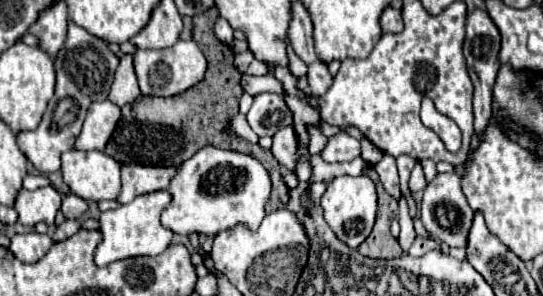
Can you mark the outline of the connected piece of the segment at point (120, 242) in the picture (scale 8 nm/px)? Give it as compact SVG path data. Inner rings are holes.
M154 191L146 195L138 195L132 203L120 205L118 209L104 211L100 215L100 231L104 235L102 243L94 251L94 261L98 267L104 267L112 261L128 259L128 257L140 257L140 255L160 255L172 241L172 231L162 227L160 213L164 207L172 203L172 195L168 191Z

